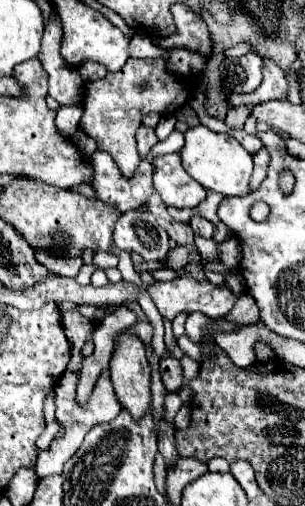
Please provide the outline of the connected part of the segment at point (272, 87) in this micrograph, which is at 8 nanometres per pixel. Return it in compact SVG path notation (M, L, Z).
M263 60L263 82L257 88L257 92L250 94L231 93L227 95L227 100L230 106L257 105L267 102L267 100L285 100L287 86L289 84L287 84L285 72L273 60Z

